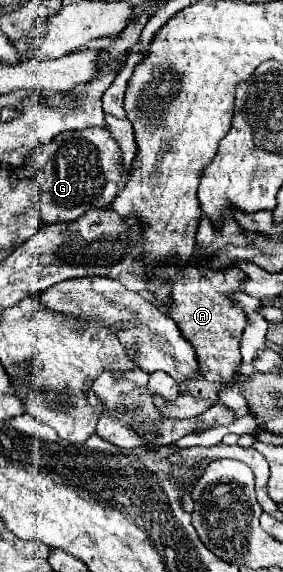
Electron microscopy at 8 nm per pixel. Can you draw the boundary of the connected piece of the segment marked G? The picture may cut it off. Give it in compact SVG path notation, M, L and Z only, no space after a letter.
M88 127L84 131L66 131L54 139L54 153L50 167L44 169L40 215L44 225L56 221L74 221L92 207L108 207L116 195L126 187L122 177L120 147L110 135L108 127Z

